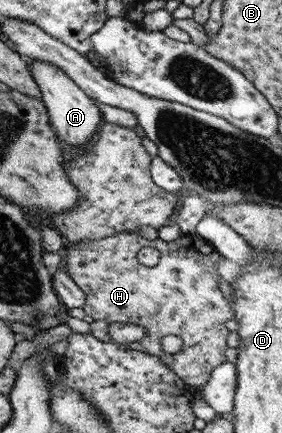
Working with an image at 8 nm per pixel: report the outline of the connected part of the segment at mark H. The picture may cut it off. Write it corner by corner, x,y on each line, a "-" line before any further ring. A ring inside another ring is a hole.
118,233
105,239
66,245
62,262
69,277
87,296
82,306
86,315
95,321
143,327
147,334
140,343
145,352
158,356
186,385
199,389
208,383
213,369
226,362
225,322
234,318
234,311
219,290
221,276
215,264
219,257
215,258
214,246
193,235
181,235
167,243
159,237
147,240
139,233
-
145,246
157,248
161,253
159,264
153,268
137,260
137,253
-
169,335
183,340
179,354
167,355
163,350
161,339

